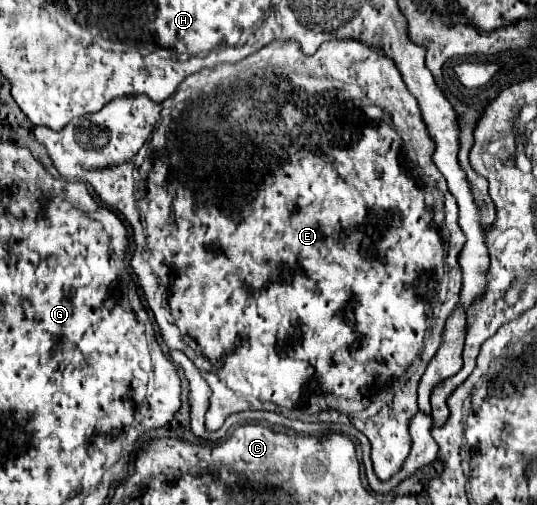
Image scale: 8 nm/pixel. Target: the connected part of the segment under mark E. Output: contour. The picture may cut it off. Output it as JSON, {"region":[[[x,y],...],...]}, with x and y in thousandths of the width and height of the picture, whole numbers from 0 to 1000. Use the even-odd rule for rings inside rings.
{"region":[[[615,79],[615,83],[607,83],[607,87],[600,87],[600,91],[596,91],[596,95],[592,95],[592,103],[588,103],[588,107],[585,107],[585,111],[581,111],[581,115],[574,115],[574,127],[577,127],[577,139],[585,139],[585,143],[603,143],[603,147],[607,147],[607,150],[577,150],[577,147],[574,147],[574,143],[570,143],[570,139],[562,139],[562,127],[559,127],[559,123],[555,123],[555,127],[551,127],[551,87],[547,87],[547,83],[507,83],[507,87],[503,87],[503,91],[499,91],[499,95],[488,95],[488,99],[484,99],[484,103],[477,103],[477,107],[469,107],[469,111],[462,111],[462,115],[454,115],[454,119],[451,119],[451,123],[443,123],[443,127],[421,127],[421,178],[376,178],[376,143],[369,143],[369,147],[358,147],[358,150],[354,150],[354,170],[339,170],[339,166],[335,166],[335,170],[331,170],[331,178],[328,178],[328,186],[324,186],[324,190],[317,190],[317,194],[313,194],[313,198],[309,198],[309,202],[305,202],[305,206],[291,206],[291,202],[283,202],[283,198],[279,198],[279,194],[272,194],[272,190],[242,190],[242,194],[216,194],[216,198],[212,198],[212,202],[201,202],[201,206],[197,206],[197,210],[194,210],[194,214],[190,214],[190,218],[186,218],[186,222],[179,222],[179,226],[164,226],[164,230],[160,230],[160,234],[138,234],[138,238],[134,238],[134,242],[130,242],[130,246],[123,246],[123,250],[119,250],[119,253],[115,253],[115,257],[112,257],[112,261],[101,261],[101,257],[93,257],[93,253],[86,253],[86,250],[67,250],[67,257],[63,257],[63,265],[67,265],[67,277],[71,277],[71,281],[78,281],[78,285],[82,285],[82,289],[86,289],[86,293],[89,293],[89,305],[93,305],[93,313],[97,313],[97,321],[101,321],[101,329],[104,329],[104,337],[108,337],[108,341],[112,341],[112,354],[104,354],[104,356],[123,356],[123,360],[149,360],[149,364],[156,364],[156,368],[160,368],[160,376],[164,376],[164,380],[168,380],[168,388],[171,388],[171,392],[175,392],[175,396],[179,396],[179,400],[182,400],[182,404],[190,404],[190,402],[188,402],[188,400],[184,400],[184,398],[182,398],[182,396],[190,396],[190,400],[197,400],[197,404],[201,404],[201,408],[209,408],[209,412],[216,412],[216,416],[223,416],[223,420],[227,420],[227,424],[231,424],[231,432],[235,432],[235,436],[238,436],[238,440],[242,440],[242,448],[246,448],[246,451],[250,451],[250,479],[253,479],[253,495],[250,495],[250,511],[246,511],[246,535],[250,535],[250,539],[253,539],[253,547],[257,547],[257,558],[261,558],[261,566],[264,566],[264,574],[268,574],[268,586],[272,586],[272,594],[276,594],[276,602],[279,602],[279,610],[283,610],[283,618],[287,618],[287,634],[291,634],[291,638],[294,638],[294,646],[298,646],[298,653],[302,653],[302,669],[305,669],[305,665],[309,665],[309,669],[305,669],[305,677],[309,677],[309,681],[313,681],[313,669],[317,669],[317,665],[313,665],[313,650],[317,650],[317,646],[313,646],[313,634],[320,634],[320,630],[324,630],[324,642],[328,642],[328,646],[331,646],[331,650],[328,650],[328,657],[335,657],[335,693],[339,693],[339,695],[343,695],[343,693],[346,693],[346,685],[350,685],[350,687],[352,687],[352,689],[354,689],[354,693],[346,693],[346,703],[348,703],[348,705],[350,705],[350,707],[352,707],[352,709],[354,709],[354,711],[356,711],[356,713],[358,713],[358,715],[359,715],[359,717],[361,717],[361,721],[363,721],[363,723],[365,723],[365,727],[367,727],[367,729],[369,729],[369,731],[371,731],[371,735],[372,735],[372,741],[376,741],[376,745],[380,745],[380,752],[384,752],[384,756],[387,756],[387,764],[391,764],[391,772],[395,772],[395,788],[391,788],[391,808],[387,808],[387,816],[384,816],[384,848],[387,848],[387,851],[391,851],[391,855],[399,855],[399,851],[406,851],[406,848],[410,848],[410,844],[413,844],[413,840],[417,840],[417,832],[421,832],[421,824],[428,824],[428,820],[432,820],[432,816],[451,816],[451,812],[466,812],[466,804],[473,804],[473,808],[488,808],[488,804],[484,804],[484,796],[507,796],[507,800],[514,800],[514,804],[518,804],[518,808],[521,808],[521,812],[533,812],[533,824],[536,824],[536,828],[555,828],[555,820],[562,820],[562,832],[566,832],[566,836],[600,836],[600,832],[603,832],[603,836],[641,836],[641,840],[648,840],[648,836],[652,836],[652,840],[655,840],[655,844],[663,844],[663,848],[667,848],[667,851],[670,851],[670,855],[674,855],[674,859],[682,859],[682,867],[685,867],[685,871],[689,871],[689,879],[693,879],[693,915],[696,915],[696,935],[700,935],[700,943],[704,943],[704,947],[708,947],[708,950],[711,950],[711,954],[719,954],[719,950],[726,950],[726,943],[730,943],[730,939],[737,939],[737,935],[741,935],[741,931],[745,931],[745,923],[749,923],[749,915],[752,915],[752,911],[756,911],[756,903],[760,903],[760,899],[764,899],[764,859],[760,859],[760,836],[764,836],[764,828],[767,828],[767,824],[771,824],[771,820],[775,820],[775,816],[778,816],[778,804],[775,804],[775,768],[778,768],[778,756],[782,756],[782,745],[786,745],[786,737],[790,737],[790,729],[793,729],[793,725],[797,725],[797,717],[801,717],[801,713],[804,713],[804,709],[808,709],[808,701],[812,701],[812,693],[816,693],[816,689],[818,689],[818,687],[819,687],[819,681],[823,681],[823,661],[819,661],[819,665],[816,665],[816,673],[812,673],[812,677],[816,677],[816,681],[812,681],[812,685],[808,685],[808,677],[801,677],[801,685],[793,685],[793,693],[790,693],[790,697],[786,697],[786,689],[790,689],[790,669],[793,669],[793,657],[797,657],[797,653],[801,653],[801,630],[804,630],[804,594],[808,594],[808,590],[812,590],[812,582],[816,582],[816,574],[819,574],[819,550],[823,550],[823,543],[827,543],[827,479],[823,479],[823,463],[819,463],[819,448],[823,448],[823,436],[827,436],[827,424],[823,424],[823,416],[812,416],[812,408],[808,408],[808,400],[804,400],[804,396],[801,396],[801,392],[797,392],[797,380],[793,380],[793,372],[790,372],[790,368],[786,368],[786,364],[782,364],[782,360],[778,360],[778,356],[771,356],[771,352],[767,352],[767,349],[764,349],[764,345],[756,345],[756,341],[752,341],[752,337],[749,337],[749,333],[745,333],[745,321],[741,321],[741,313],[745,313],[745,289],[749,289],[749,277],[745,277],[745,269],[741,269],[741,265],[737,265],[737,257],[734,257],[734,253],[730,253],[730,250],[726,250],[726,246],[719,246],[719,242],[715,242],[715,222],[723,222],[723,226],[726,226],[726,234],[730,234],[730,242],[734,242],[734,250],[737,250],[737,253],[752,253],[752,257],[760,257],[760,265],[764,265],[764,273],[767,273],[767,289],[771,289],[771,297],[775,297],[775,305],[778,305],[778,325],[782,325],[782,329],[786,329],[786,337],[790,337],[790,345],[793,345],[793,349],[797,349],[797,360],[801,360],[801,364],[804,364],[804,368],[812,368],[812,372],[816,372],[816,376],[819,376],[819,380],[823,380],[823,384],[827,384],[827,408],[831,408],[831,455],[834,455],[834,463],[838,463],[838,495],[845,495],[845,519],[853,519],[853,503],[857,503],[857,495],[860,495],[860,487],[864,487],[864,479],[868,479],[868,467],[864,467],[864,459],[860,459],[860,455],[857,455],[857,448],[853,448],[853,440],[849,440],[849,436],[853,436],[853,412],[849,412],[849,396],[845,396],[845,388],[842,388],[842,384],[838,384],[838,380],[834,380],[834,368],[831,368],[831,356],[827,356],[827,352],[823,352],[823,345],[819,345],[819,341],[816,341],[816,333],[812,333],[812,329],[808,329],[808,321],[804,321],[804,305],[808,305],[808,281],[804,281],[804,273],[801,273],[801,265],[797,265],[797,257],[793,257],[793,246],[790,246],[790,242],[786,242],[786,222],[782,222],[782,218],[778,218],[778,202],[775,202],[775,194],[771,194],[771,190],[767,190],[767,186],[764,186],[764,182],[760,182],[760,174],[756,174],[756,166],[752,166],[752,158],[749,158],[749,150],[745,150],[745,143],[741,143],[741,135],[737,135],[737,131],[734,131],[734,123],[730,123],[730,119],[726,119],[726,115],[715,115],[715,111],[711,111],[711,107],[708,107],[708,103],[704,103],[704,99],[696,99],[696,95],[693,95],[693,99],[689,99],[689,95],[685,95],[685,91],[678,91],[678,87],[670,87],[670,83],[667,83],[667,79]],[[566,162],[570,162],[570,174],[566,174],[566,170],[562,170],[562,190],[559,190],[559,194],[547,194],[547,178],[551,178],[551,174],[547,174],[547,170],[555,170],[555,166],[566,166]],[[641,166],[667,166],[667,170],[670,170],[670,174],[674,174],[674,178],[678,178],[678,186],[682,186],[682,190],[685,190],[685,198],[689,198],[689,202],[704,202],[704,210],[708,210],[708,214],[711,214],[711,218],[715,218],[715,222],[711,222],[711,218],[708,218],[708,214],[704,214],[704,210],[696,210],[696,206],[689,206],[689,202],[682,202],[682,198],[678,198],[678,194],[674,194],[674,198],[670,198],[670,194],[659,194],[659,190],[655,190],[655,186],[652,186],[652,182],[648,182],[648,178],[644,178],[644,170],[641,170]],[[294,234],[298,234],[298,238],[309,238],[309,234],[317,234],[317,238],[320,238],[320,246],[309,246],[309,242],[302,242],[302,261],[305,261],[305,269],[309,269],[309,281],[302,281],[302,285],[294,285],[294,289],[287,289],[287,297],[283,297],[283,299],[272,299],[272,295],[274,295],[274,291],[277,291],[277,289],[274,289],[274,283],[277,283],[277,281],[279,281],[279,279],[281,279],[281,273],[283,273],[283,261],[287,261],[287,250],[291,250],[291,242],[294,242],[294,246],[298,246],[298,238],[294,238]],[[270,313],[272,313],[272,325],[268,325],[268,333],[261,333],[261,349],[264,349],[264,364],[268,364],[268,380],[264,380],[264,392],[261,392],[261,396],[257,396],[257,404],[253,404],[253,388],[250,388],[250,376],[246,376],[246,380],[235,380],[235,376],[231,376],[231,372],[253,372],[253,368],[250,368],[250,337],[251,337],[251,335],[253,335],[253,327],[257,327],[257,323],[255,323],[255,321],[259,321],[259,319],[261,319],[261,317],[263,317],[263,315],[270,315]],[[283,535],[287,535],[287,543],[291,543],[291,547],[294,547],[294,554],[298,554],[298,558],[305,558],[305,562],[309,562],[309,602],[313,602],[313,610],[309,610],[309,606],[305,606],[305,602],[302,602],[302,598],[305,598],[305,594],[302,594],[302,586],[298,586],[298,582],[294,582],[294,574],[298,574],[298,570],[291,570],[291,547],[287,547],[287,543],[283,543]],[[417,554],[428,554],[428,558],[439,558],[439,566],[417,566]],[[749,733],[756,733],[756,741],[752,741],[752,749],[756,749],[756,756],[752,756],[752,768],[749,768],[749,772],[756,772],[756,792],[749,792],[749,788],[734,788],[734,772],[741,772],[741,749],[749,749]]]}

